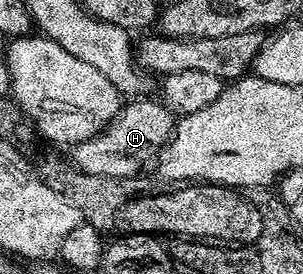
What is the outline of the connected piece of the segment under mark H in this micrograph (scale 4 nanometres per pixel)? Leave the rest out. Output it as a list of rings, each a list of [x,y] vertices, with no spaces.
[[[134,97],[129,100],[104,130],[83,143],[73,144],[73,166],[84,174],[98,174],[108,178],[133,179],[143,174],[146,166],[157,160],[162,148],[174,133],[176,116],[157,98]]]

